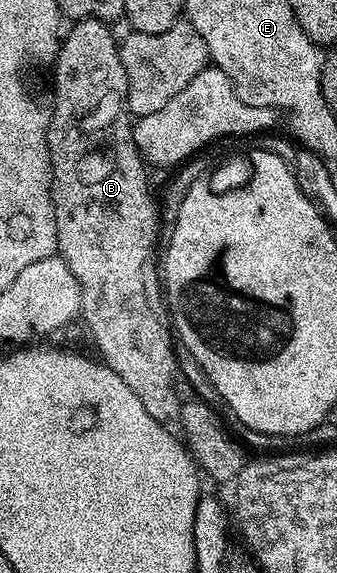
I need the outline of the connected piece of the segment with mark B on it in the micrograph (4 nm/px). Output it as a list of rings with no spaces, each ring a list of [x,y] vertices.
[[[88,17],[82,21],[73,21],[64,34],[63,40],[60,42],[55,64],[53,69],[53,93],[57,98],[53,101],[53,109],[49,113],[49,130],[47,131],[47,143],[49,144],[49,194],[53,200],[53,210],[55,211],[55,223],[57,224],[57,253],[67,263],[67,267],[71,269],[71,275],[75,277],[81,288],[81,311],[80,320],[85,320],[85,325],[89,328],[89,333],[93,336],[93,341],[97,344],[100,360],[108,365],[110,369],[119,375],[119,379],[123,379],[123,383],[127,383],[127,387],[131,387],[131,391],[135,391],[135,395],[139,395],[139,403],[143,403],[143,408],[147,410],[147,415],[151,415],[151,419],[155,419],[159,424],[166,427],[173,427],[180,422],[181,404],[175,397],[175,383],[173,378],[178,376],[177,361],[173,358],[173,345],[169,342],[170,330],[161,326],[161,321],[157,318],[157,313],[153,310],[153,305],[149,302],[149,293],[145,290],[145,260],[149,257],[153,245],[158,244],[159,230],[159,205],[155,200],[153,202],[153,193],[149,190],[149,177],[145,174],[147,170],[146,162],[141,156],[139,147],[133,138],[133,121],[131,114],[125,104],[125,96],[127,95],[127,71],[123,71],[123,59],[119,48],[118,38],[113,38],[113,33],[108,24],[94,17]]]

